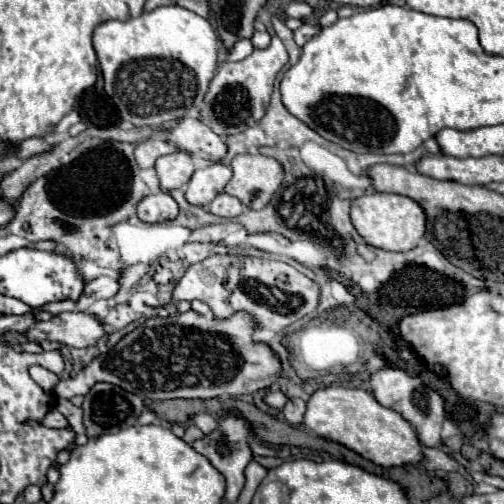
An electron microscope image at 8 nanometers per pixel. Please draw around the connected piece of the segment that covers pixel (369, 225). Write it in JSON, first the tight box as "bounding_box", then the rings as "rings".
{"bounding_box":[351,192,425,252],"rings":[[[375,192],[375,194],[363,194],[351,202],[351,220],[361,238],[381,250],[389,252],[407,252],[417,246],[417,240],[425,236],[425,212],[415,204],[415,200],[399,194],[385,194],[385,192]]]}

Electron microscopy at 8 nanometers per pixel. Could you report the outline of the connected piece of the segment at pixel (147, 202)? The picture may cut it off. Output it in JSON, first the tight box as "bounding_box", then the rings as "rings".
{"bounding_box":[137,192,179,222],"rings":[[[159,192],[159,194],[149,194],[139,202],[137,216],[143,222],[165,222],[173,220],[179,212],[177,202],[169,192]]]}

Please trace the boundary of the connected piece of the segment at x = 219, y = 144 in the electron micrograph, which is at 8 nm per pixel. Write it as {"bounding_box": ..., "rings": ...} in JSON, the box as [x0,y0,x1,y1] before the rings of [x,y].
{"bounding_box":[169,118,227,162],"rings":[[[183,118],[175,128],[171,128],[169,140],[179,150],[211,162],[219,162],[227,154],[225,138],[215,136],[215,132],[211,132],[211,128],[207,128],[199,118]]]}

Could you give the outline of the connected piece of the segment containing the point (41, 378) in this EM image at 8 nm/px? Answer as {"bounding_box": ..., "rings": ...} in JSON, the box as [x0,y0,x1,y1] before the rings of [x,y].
{"bounding_box":[29,366,59,392],"rings":[[[31,366],[31,368],[29,368],[29,374],[31,374],[31,378],[33,378],[41,388],[51,390],[51,392],[53,392],[55,384],[59,382],[59,376],[53,374],[53,372],[49,372],[49,370],[45,370],[43,366]]]}

